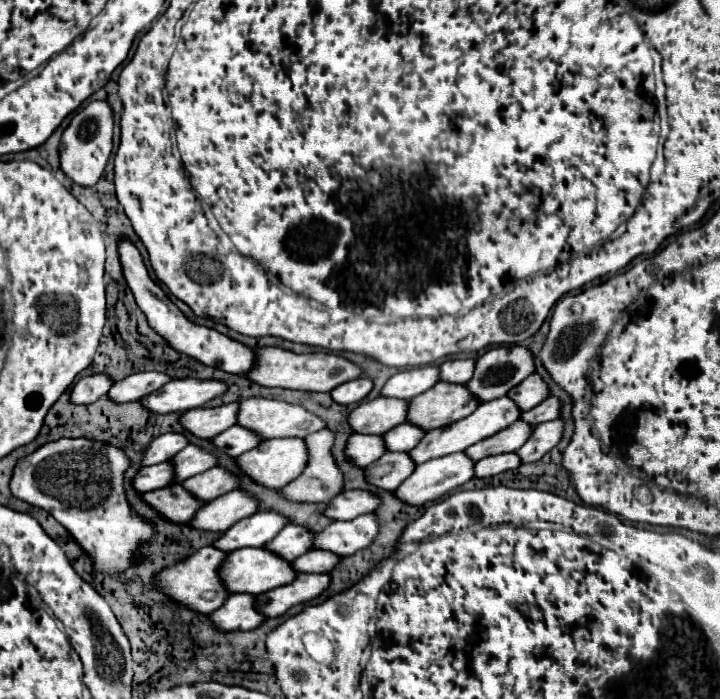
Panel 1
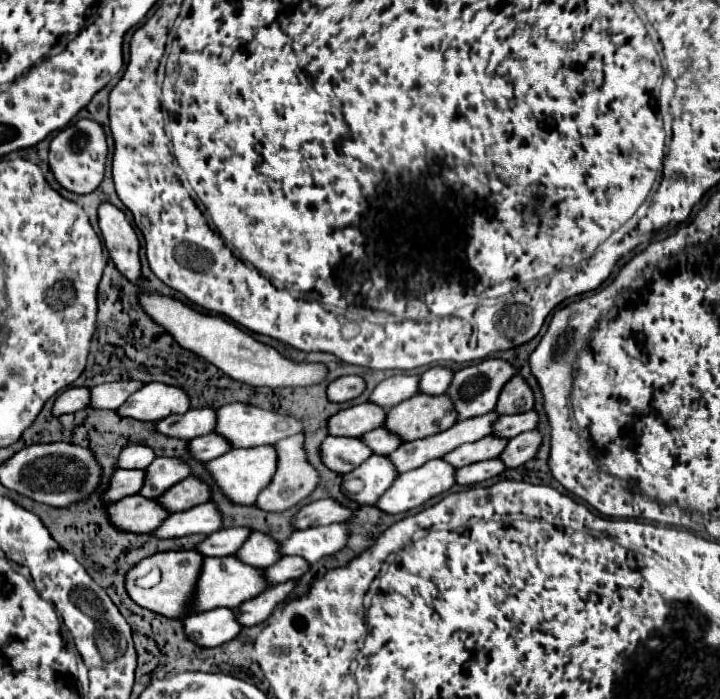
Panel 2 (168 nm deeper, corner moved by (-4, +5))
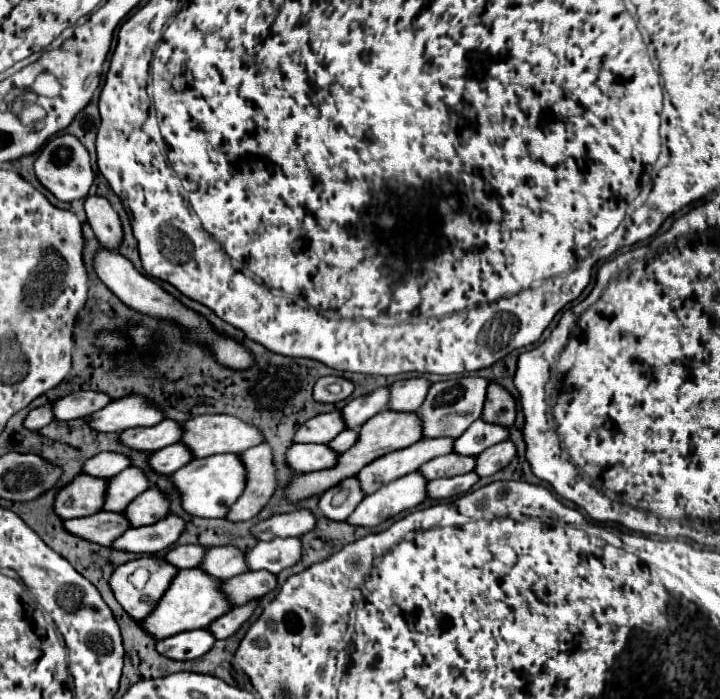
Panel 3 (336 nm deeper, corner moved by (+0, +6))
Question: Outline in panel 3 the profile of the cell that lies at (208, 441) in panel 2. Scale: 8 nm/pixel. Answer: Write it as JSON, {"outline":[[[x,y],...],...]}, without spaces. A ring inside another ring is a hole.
{"outline":[[[180,442],[166,446],[164,450],[158,450],[154,454],[148,456],[148,466],[162,476],[170,476],[176,470],[180,470],[182,466],[186,466],[192,460],[192,454],[188,454],[184,450],[184,446],[180,446]]]}

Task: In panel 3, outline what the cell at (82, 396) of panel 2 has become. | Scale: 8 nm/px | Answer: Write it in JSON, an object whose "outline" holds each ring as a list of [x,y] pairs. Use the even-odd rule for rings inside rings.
{"outline":[[[46,404],[42,408],[34,408],[28,412],[28,416],[24,418],[24,428],[30,432],[38,432],[50,422],[52,422],[52,410],[50,410],[50,404]]]}

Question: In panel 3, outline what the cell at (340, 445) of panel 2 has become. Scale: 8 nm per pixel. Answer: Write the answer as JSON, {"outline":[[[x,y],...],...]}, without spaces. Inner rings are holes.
{"outline":[[[292,444],[292,448],[286,452],[286,466],[294,472],[314,472],[322,470],[326,466],[334,466],[336,452],[330,452],[326,446],[316,444]]]}

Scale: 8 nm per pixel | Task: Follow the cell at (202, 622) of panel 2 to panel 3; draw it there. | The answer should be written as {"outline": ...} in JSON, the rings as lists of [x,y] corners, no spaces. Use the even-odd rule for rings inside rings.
{"outline":[[[188,630],[180,632],[172,638],[164,638],[156,642],[156,652],[170,660],[196,660],[204,656],[216,640],[208,630]]]}

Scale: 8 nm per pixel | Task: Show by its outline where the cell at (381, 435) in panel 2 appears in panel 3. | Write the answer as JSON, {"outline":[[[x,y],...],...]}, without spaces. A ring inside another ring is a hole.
{"outline":[[[342,430],[334,440],[328,442],[328,448],[334,450],[336,454],[342,454],[344,450],[348,450],[352,446],[352,442],[356,442],[356,438],[358,438],[358,432],[354,432],[354,430]]]}

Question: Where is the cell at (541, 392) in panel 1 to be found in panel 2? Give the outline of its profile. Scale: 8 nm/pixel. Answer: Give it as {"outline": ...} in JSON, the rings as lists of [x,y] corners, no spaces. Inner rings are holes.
{"outline":[[[516,375],[504,385],[496,411],[500,411],[500,415],[514,415],[514,413],[526,413],[532,407],[534,407],[534,393],[528,381],[522,375]]]}

